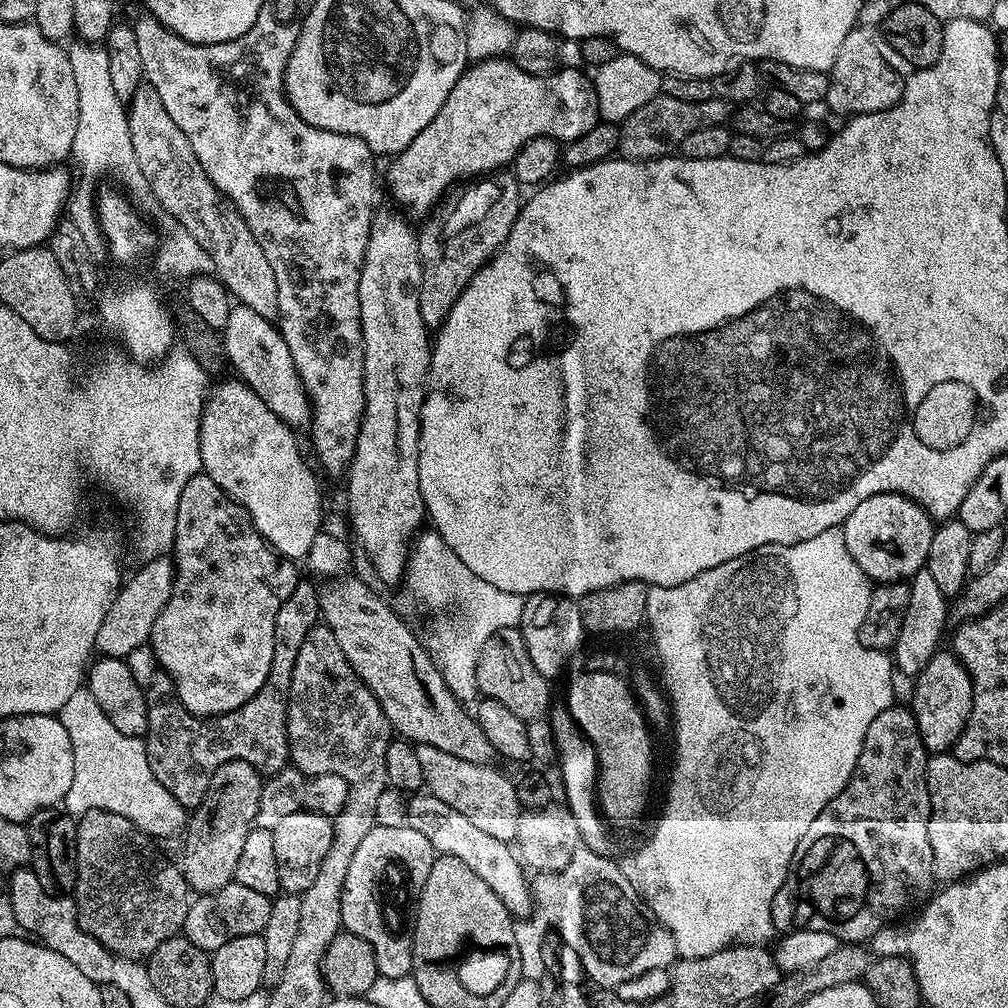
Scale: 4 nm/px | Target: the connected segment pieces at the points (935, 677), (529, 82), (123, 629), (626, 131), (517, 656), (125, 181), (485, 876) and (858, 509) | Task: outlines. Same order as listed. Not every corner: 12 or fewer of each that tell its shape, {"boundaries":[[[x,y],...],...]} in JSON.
{"boundaries":[[[951,650],[914,678],[910,707],[932,754],[955,749],[972,679]],[[465,68],[391,157],[388,188],[427,217],[453,186],[504,170],[539,136],[601,123],[578,68]],[[143,561],[123,581],[95,651],[126,658],[149,643],[176,566]],[[661,94],[619,125],[625,160],[657,160],[733,105]],[[519,628],[486,638],[476,691],[525,722],[550,708],[549,677]],[[103,47],[67,49],[78,85],[71,159],[152,200]],[[416,794],[407,827],[466,862],[516,918],[534,912],[525,865],[442,798]],[[897,492],[858,502],[842,525],[869,580],[908,582],[934,521]]]}

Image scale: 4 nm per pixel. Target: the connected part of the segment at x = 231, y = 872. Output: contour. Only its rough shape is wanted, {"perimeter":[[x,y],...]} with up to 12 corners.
{"perimeter":[[250,762],[214,770],[178,863],[193,893],[235,881],[263,789]]}

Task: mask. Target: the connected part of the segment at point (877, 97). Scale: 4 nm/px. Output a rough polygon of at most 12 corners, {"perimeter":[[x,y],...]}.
{"perimeter":[[876,26],[846,34],[830,73],[849,113],[884,112],[910,65]]}

